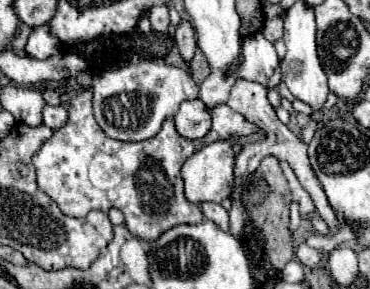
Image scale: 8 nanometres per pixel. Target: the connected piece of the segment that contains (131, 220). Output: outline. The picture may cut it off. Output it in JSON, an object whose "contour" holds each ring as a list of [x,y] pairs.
{"contour":[[[81,89],[69,101],[65,125],[53,131],[51,139],[33,155],[37,185],[67,217],[85,217],[91,209],[109,211],[117,207],[125,215],[129,233],[151,243],[175,225],[197,225],[203,221],[201,207],[185,197],[181,179],[183,163],[203,145],[249,137],[261,131],[229,105],[211,107],[211,121],[213,125],[203,139],[181,137],[173,117],[167,117],[159,133],[147,141],[117,141],[109,139],[97,125],[91,109],[91,89]]]}

